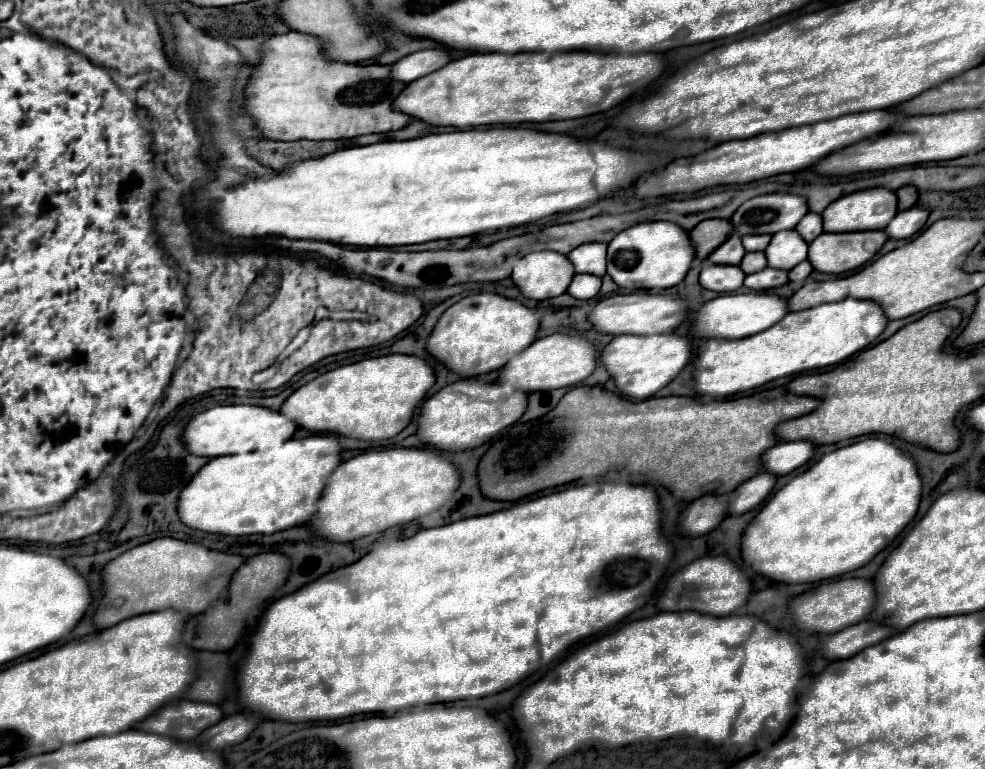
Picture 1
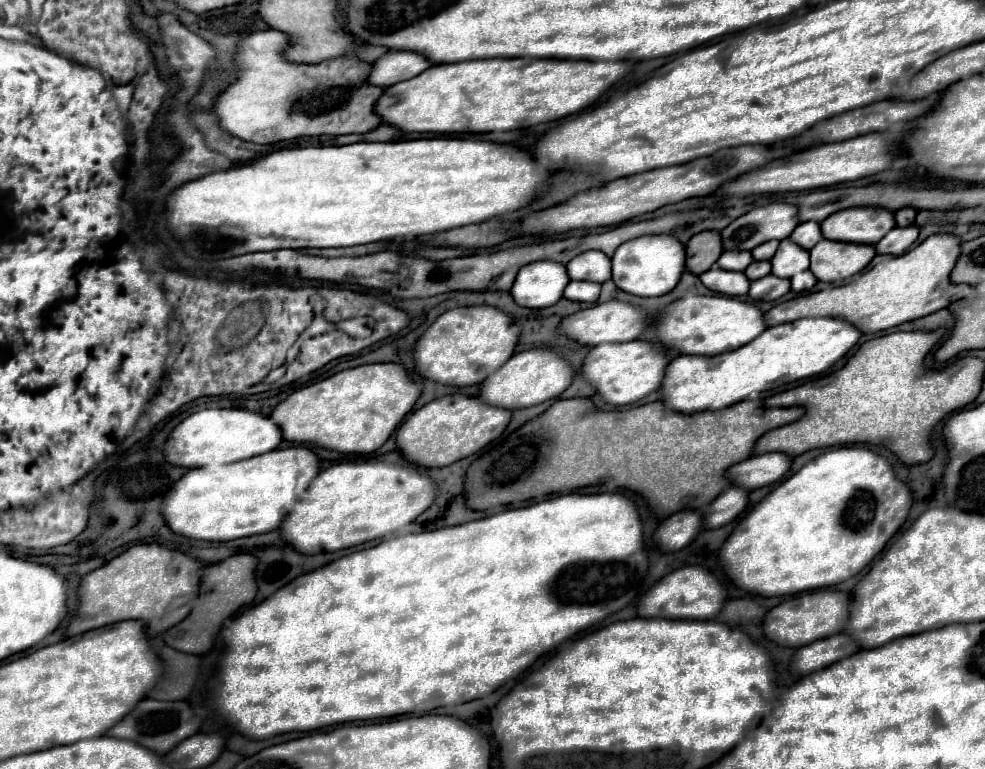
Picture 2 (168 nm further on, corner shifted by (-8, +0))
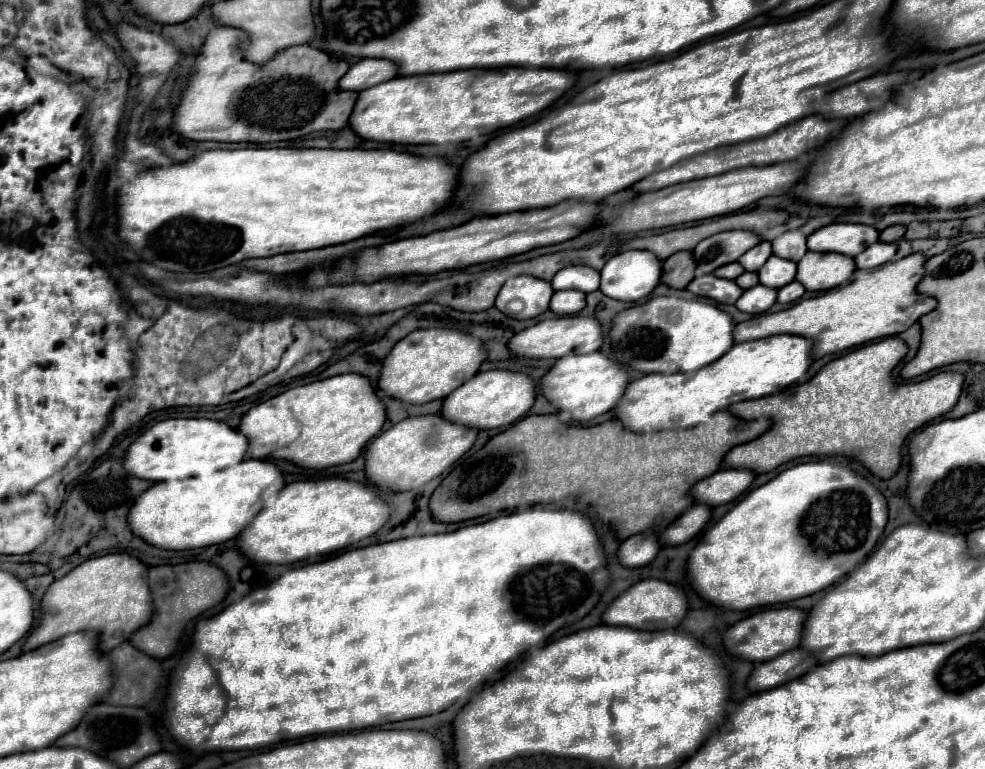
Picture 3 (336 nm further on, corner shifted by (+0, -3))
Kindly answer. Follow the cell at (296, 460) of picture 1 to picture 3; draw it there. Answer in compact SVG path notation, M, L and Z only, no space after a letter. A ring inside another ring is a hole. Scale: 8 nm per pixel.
M242 460L240 464L218 470L210 476L196 476L196 478L186 478L186 480L170 480L170 482L152 484L144 494L140 494L140 498L136 498L136 502L128 510L128 528L134 536L162 550L192 550L192 548L220 544L240 534L240 530L248 526L252 516L260 512L262 500L268 502L280 492L280 488L284 488L284 480L282 480L280 470L272 462Z

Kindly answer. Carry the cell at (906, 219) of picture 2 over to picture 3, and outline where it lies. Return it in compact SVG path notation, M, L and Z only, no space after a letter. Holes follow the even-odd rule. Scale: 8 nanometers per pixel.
M890 226L890 228L880 232L880 242L888 242L888 244L898 242L898 240L904 238L904 232L906 232L904 226Z

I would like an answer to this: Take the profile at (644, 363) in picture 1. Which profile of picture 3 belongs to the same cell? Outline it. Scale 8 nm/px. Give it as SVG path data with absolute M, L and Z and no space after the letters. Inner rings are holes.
M604 352L564 356L558 358L542 376L540 386L544 398L556 408L556 412L568 412L574 422L588 422L614 408L628 386L628 372Z

